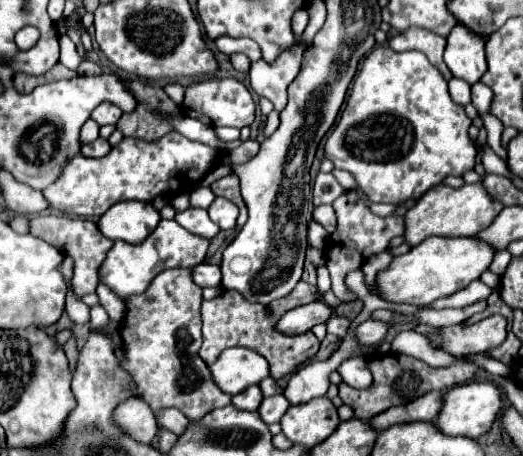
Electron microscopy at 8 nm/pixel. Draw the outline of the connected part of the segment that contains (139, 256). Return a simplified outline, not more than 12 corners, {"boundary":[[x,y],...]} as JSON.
{"boundary":[[161,220],[141,244],[115,242],[99,282],[121,300],[167,268],[201,264],[209,240]]}

